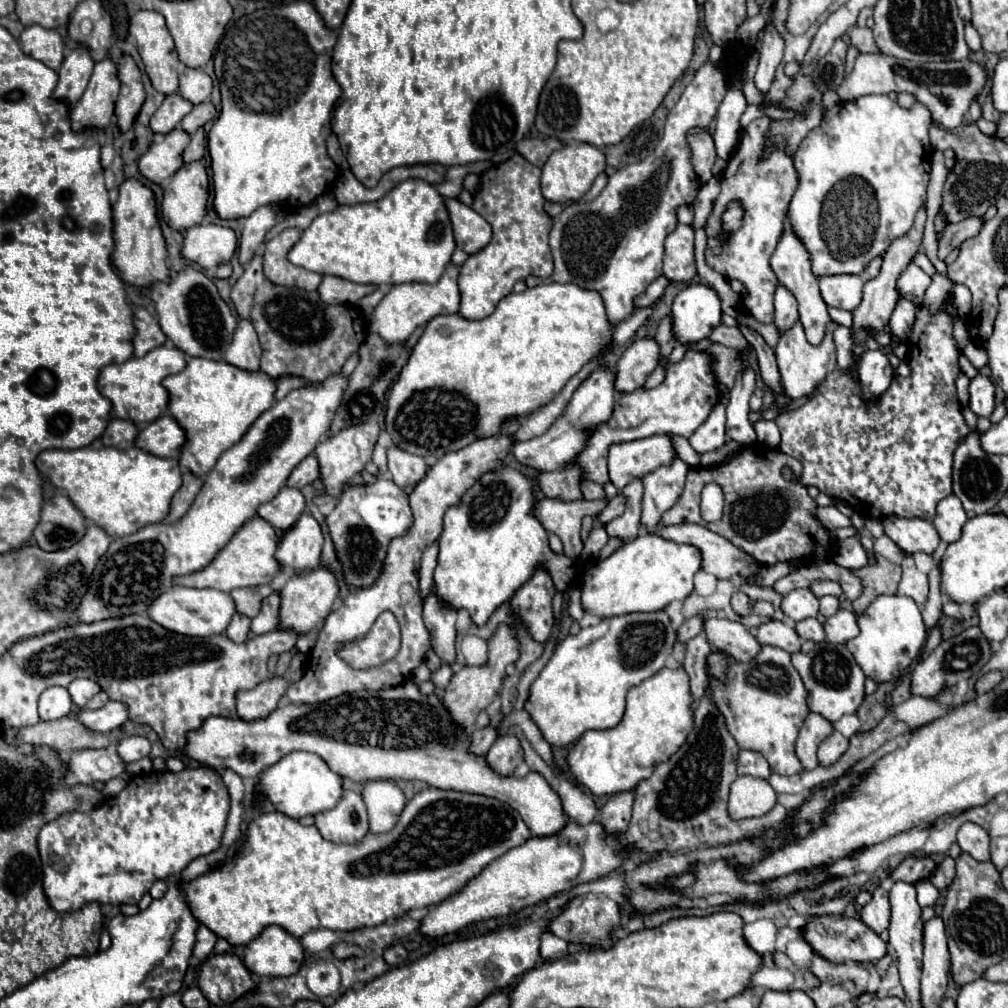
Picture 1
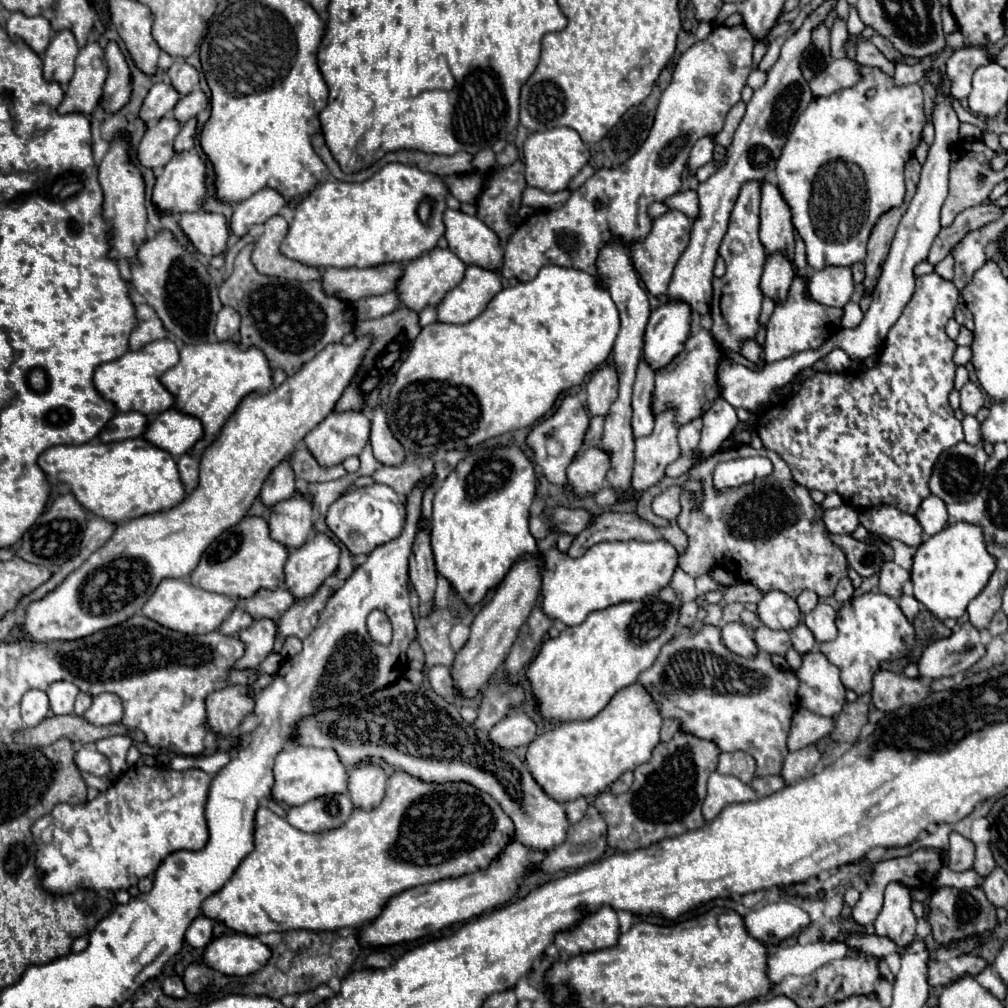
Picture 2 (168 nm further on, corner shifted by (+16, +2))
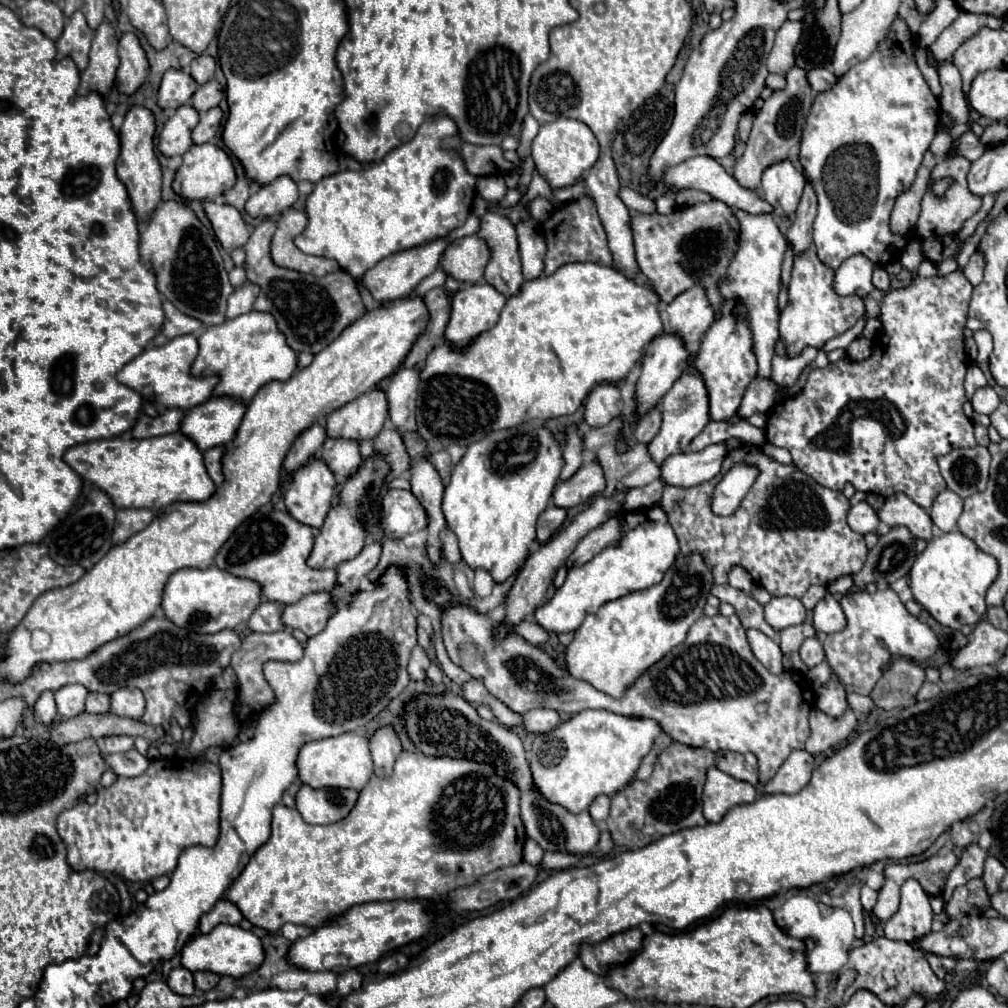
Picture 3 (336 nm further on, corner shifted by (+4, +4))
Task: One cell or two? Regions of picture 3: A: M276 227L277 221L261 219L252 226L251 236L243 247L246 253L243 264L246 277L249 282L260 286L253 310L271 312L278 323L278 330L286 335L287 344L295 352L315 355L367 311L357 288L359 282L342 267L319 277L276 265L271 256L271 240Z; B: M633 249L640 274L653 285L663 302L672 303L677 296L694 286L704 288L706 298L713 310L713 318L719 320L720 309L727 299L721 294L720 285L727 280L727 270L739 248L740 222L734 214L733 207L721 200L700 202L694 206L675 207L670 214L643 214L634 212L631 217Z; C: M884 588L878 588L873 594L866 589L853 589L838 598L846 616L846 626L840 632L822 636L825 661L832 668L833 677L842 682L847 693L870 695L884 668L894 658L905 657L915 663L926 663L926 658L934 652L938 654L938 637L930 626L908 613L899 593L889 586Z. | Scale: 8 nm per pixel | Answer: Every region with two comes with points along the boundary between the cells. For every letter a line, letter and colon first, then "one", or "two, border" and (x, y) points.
A: one
B: one
C: one

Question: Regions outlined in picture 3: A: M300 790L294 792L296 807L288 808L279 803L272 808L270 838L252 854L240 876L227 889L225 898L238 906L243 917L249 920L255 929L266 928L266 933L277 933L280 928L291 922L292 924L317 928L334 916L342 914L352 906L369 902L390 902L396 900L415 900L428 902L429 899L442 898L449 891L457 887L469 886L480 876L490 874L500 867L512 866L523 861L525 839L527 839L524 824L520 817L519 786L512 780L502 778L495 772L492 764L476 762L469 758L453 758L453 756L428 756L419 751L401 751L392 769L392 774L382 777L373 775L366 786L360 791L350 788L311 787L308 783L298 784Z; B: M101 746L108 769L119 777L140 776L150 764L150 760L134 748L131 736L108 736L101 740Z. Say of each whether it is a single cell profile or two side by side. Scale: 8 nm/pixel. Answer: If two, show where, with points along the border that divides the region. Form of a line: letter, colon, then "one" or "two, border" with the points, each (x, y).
A: two, border (359, 791), (351, 810), (345, 816), (331, 823), (308, 823), (301, 817), (295, 807)
B: two, border (133, 747), (123, 752), (104, 754)

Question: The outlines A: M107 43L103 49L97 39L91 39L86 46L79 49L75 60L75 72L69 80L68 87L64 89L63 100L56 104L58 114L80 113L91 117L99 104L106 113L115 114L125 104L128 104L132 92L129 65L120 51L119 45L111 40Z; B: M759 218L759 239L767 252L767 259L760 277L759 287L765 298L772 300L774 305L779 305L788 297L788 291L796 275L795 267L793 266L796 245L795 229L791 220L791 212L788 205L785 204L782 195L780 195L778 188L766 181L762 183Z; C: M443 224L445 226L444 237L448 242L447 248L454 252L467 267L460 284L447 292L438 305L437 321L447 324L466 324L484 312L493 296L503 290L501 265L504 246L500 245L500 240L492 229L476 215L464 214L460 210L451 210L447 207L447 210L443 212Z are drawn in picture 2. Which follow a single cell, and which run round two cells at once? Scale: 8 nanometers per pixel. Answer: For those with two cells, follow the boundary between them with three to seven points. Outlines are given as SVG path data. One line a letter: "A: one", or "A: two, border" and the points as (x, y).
A: two, border (105, 49), (102, 59), (105, 63), (107, 74), (102, 87), (100, 103)
B: two, border (767, 255), (778, 252), (792, 263)
C: two, border (467, 265), (474, 263), (490, 269), (500, 269)

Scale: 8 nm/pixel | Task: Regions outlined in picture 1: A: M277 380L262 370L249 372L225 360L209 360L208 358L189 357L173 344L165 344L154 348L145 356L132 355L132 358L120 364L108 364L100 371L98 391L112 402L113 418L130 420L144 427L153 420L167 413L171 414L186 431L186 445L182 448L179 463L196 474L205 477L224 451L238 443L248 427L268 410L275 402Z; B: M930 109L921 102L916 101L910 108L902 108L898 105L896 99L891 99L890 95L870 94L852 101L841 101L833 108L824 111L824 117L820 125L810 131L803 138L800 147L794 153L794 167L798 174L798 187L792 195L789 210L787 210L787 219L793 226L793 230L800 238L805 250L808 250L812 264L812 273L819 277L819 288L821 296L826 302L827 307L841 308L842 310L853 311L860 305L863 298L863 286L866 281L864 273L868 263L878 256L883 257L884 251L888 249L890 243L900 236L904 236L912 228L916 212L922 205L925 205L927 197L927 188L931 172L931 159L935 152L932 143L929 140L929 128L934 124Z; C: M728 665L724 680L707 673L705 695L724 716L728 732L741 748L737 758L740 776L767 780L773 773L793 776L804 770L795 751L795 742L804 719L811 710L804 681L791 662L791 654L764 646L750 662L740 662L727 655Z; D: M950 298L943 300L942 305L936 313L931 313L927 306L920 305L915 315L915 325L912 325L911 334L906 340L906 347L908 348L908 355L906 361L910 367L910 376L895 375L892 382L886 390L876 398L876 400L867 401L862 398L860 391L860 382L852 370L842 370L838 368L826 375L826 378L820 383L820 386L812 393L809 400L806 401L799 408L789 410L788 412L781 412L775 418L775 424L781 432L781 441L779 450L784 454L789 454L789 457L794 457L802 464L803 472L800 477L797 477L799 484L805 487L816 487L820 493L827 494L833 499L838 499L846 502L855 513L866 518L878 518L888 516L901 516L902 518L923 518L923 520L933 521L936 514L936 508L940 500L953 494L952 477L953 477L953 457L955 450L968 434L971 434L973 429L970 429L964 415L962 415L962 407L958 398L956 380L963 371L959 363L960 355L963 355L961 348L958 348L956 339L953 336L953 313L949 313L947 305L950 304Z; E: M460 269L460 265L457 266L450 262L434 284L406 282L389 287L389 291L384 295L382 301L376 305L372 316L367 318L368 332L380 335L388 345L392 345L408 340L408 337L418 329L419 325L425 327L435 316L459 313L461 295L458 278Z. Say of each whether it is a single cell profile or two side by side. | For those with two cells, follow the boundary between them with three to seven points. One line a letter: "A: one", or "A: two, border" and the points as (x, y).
A: two, border (188, 356), (185, 366), (180, 371), (171, 373), (161, 382), (168, 393), (169, 412)
B: two, border (863, 276), (855, 273), (835, 273), (819, 277)
C: two, border (741, 749), (757, 751), (766, 760), (772, 773)
D: one
E: one

